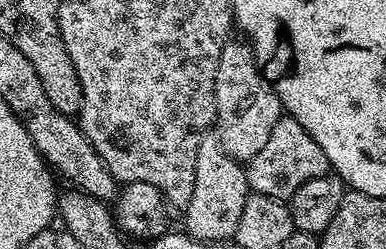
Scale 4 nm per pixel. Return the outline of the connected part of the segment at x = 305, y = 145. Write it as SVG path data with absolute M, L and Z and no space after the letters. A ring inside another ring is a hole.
M286 115L280 117L277 127L273 127L265 147L261 147L261 151L257 151L257 155L253 155L253 159L246 162L245 168L247 170L247 187L250 192L276 197L279 201L287 201L297 191L297 187L301 187L301 183L309 183L309 179L324 177L329 171L325 151L321 151L321 147L317 147L317 142L311 138L309 131L305 131L305 127L301 127L301 123L297 123L297 119Z

